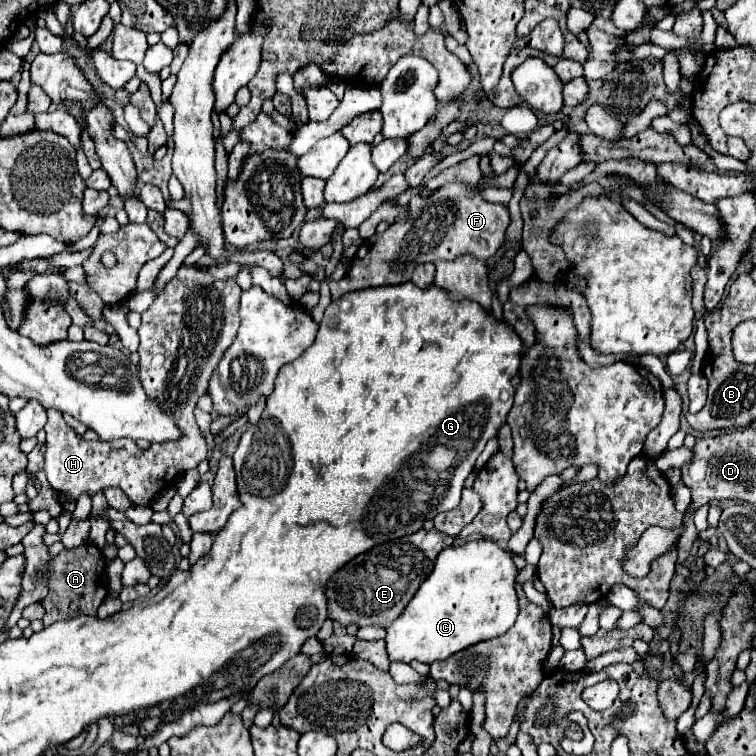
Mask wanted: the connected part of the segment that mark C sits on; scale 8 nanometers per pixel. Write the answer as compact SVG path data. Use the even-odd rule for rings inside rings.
M492 539L468 541L464 545L446 547L438 555L434 571L422 583L422 589L418 589L418 595L414 595L404 613L392 625L388 625L386 649L390 659L404 663L410 663L412 659L432 663L436 659L446 659L478 641L504 635L514 625L514 619L518 619L518 595L514 589L516 577L518 567L514 563L514 553L500 547Z

